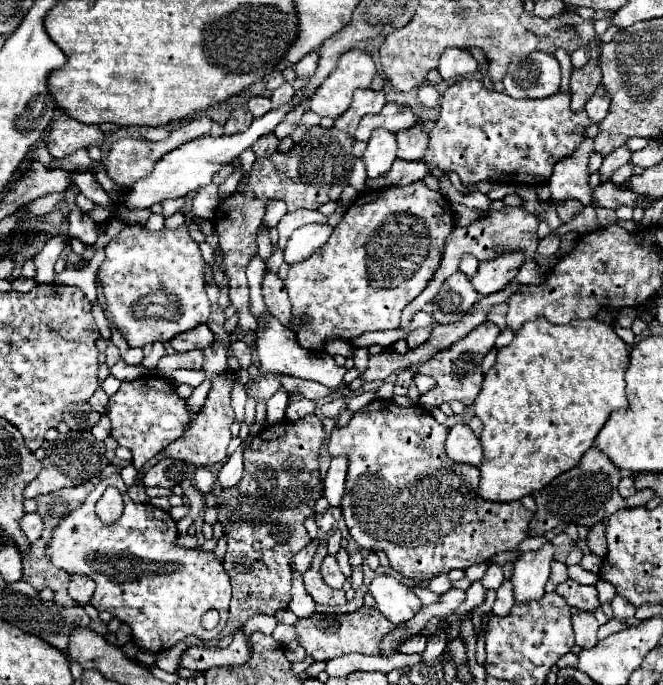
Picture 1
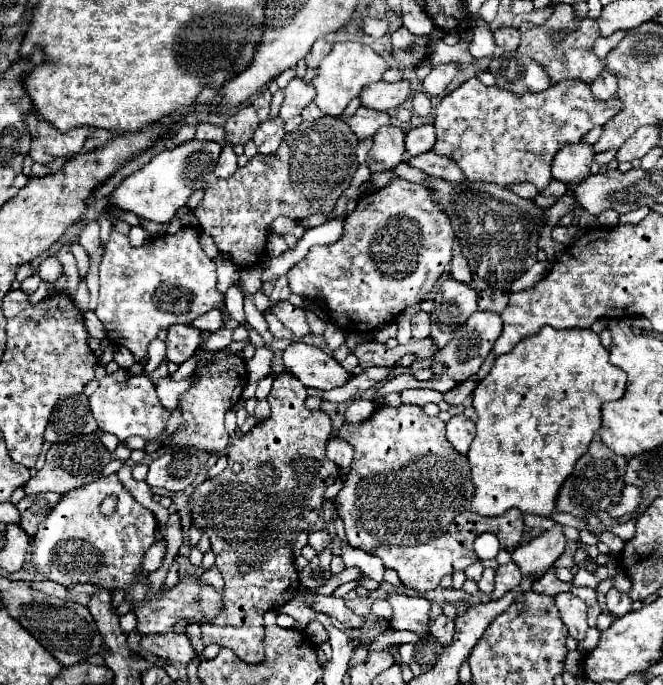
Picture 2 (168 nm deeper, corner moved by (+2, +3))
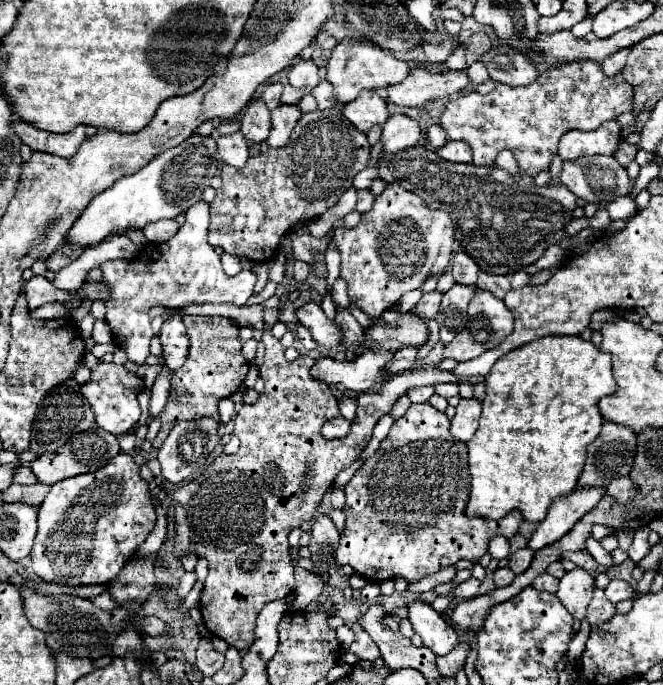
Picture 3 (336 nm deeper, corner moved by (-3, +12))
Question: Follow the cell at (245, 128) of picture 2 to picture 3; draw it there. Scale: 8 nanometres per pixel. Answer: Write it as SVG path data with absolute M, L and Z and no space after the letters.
M261 98L251 100L241 110L241 132L251 142L263 142L269 136L271 130L271 112L267 110L265 102Z

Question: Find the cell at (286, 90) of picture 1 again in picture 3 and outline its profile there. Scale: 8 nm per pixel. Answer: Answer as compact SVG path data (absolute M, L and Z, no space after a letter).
M287 84L287 86L283 88L281 102L283 102L283 104L297 104L303 96L305 96L305 92L303 92L303 90L295 90L295 88L291 88L291 86Z

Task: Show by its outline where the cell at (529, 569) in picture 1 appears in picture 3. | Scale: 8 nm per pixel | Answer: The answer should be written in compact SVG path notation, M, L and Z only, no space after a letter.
M577 488L567 496L559 496L549 506L545 520L539 522L527 546L531 550L541 550L547 544L557 542L575 526L579 518L583 518L589 510L595 508L595 504L603 494L605 494L603 488Z

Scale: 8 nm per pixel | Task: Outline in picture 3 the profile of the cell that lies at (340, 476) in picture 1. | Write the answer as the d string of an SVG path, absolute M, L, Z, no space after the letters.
M337 416L337 418L325 420L325 424L321 426L321 432L325 438L341 438L349 432L349 426L351 426L349 420L345 420L343 416Z

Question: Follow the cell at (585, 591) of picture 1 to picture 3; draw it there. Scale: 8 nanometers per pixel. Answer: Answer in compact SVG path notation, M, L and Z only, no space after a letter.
M595 588L593 600L591 600L591 604L587 606L587 620L589 620L589 624L591 624L591 626L597 626L597 624L601 624L601 622L607 622L607 620L613 618L615 612L617 612L615 606L605 598L603 590Z

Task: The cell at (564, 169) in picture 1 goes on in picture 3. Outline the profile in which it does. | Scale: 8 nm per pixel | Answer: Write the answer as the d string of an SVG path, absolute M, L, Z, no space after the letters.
M605 122L597 130L583 132L583 130L569 130L563 134L559 142L559 156L563 160L575 160L579 156L613 156L621 142L621 128L619 124Z

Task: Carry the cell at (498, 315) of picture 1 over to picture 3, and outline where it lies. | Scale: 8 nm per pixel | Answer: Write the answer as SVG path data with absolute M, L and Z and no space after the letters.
M479 272L479 288L493 292L497 298L505 298L507 290L511 288L509 278L507 276L497 276L497 274L489 274L489 272Z

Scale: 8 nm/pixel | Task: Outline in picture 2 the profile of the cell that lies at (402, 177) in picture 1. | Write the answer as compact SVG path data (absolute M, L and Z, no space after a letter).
M432 151L416 155L416 157L410 157L408 165L426 171L432 177L440 177L440 179L446 179L446 181L452 181L452 183L464 183L466 181L464 173L456 167L454 161L450 161L448 157L438 157Z

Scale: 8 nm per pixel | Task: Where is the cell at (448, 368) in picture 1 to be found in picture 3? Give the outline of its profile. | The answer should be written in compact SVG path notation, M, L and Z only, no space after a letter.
M475 288L475 296L469 304L467 310L469 318L473 318L471 322L471 330L463 330L459 332L443 350L445 358L453 358L457 362L465 362L465 360L473 360L477 356L481 356L485 350L495 348L501 340L505 340L509 336L509 332L513 332L513 314L511 310L505 306L503 300L495 298L491 292L485 292L481 288Z

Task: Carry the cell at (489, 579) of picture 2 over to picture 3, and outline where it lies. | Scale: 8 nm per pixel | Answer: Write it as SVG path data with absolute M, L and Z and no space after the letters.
M497 568L495 576L493 576L495 586L509 586L513 582L513 578L515 578L515 574L509 568Z

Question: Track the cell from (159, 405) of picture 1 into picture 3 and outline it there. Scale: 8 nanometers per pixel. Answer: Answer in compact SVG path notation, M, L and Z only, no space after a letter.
M99 362L99 366L95 366L91 370L91 378L81 384L81 394L85 396L85 400L89 402L93 414L95 414L95 422L99 428L103 428L105 432L111 432L113 436L119 436L123 432L127 432L133 424L139 422L141 410L139 410L139 402L137 402L137 390L143 384L141 378L137 378L133 372L125 370L123 366L117 366L113 362Z

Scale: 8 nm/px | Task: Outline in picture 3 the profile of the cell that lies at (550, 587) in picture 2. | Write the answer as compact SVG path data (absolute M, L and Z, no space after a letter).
M539 574L537 578L535 578L535 582L533 582L533 588L537 588L537 590L545 590L545 592L551 592L551 594L555 594L557 592L557 586L559 586L559 580L557 578L553 578L551 574Z

